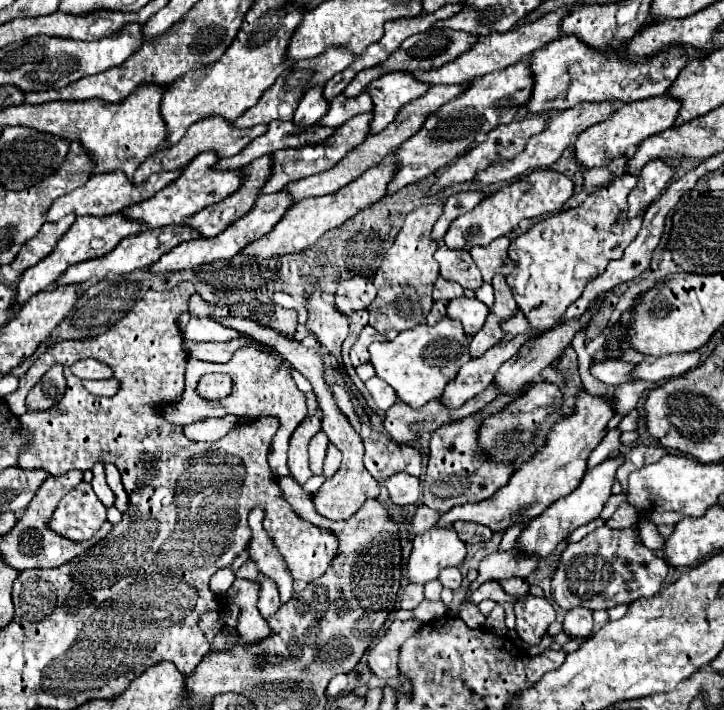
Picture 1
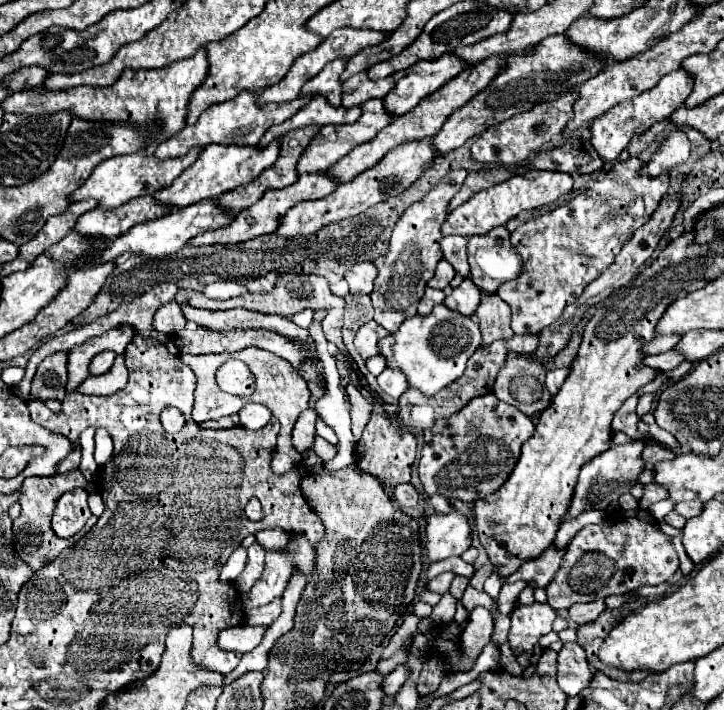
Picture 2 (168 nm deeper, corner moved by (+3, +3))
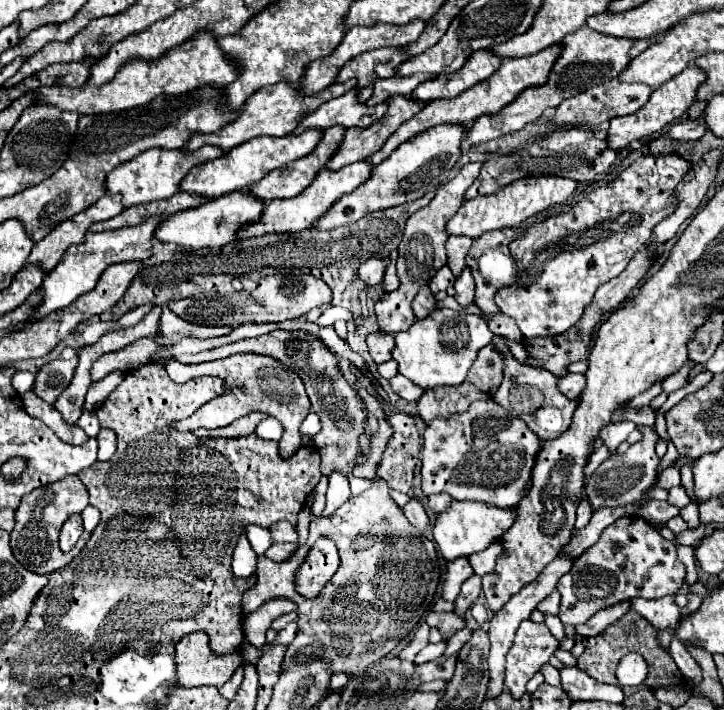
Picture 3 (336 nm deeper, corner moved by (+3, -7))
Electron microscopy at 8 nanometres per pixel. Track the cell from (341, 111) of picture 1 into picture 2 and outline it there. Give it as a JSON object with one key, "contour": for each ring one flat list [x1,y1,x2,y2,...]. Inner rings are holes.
{"contour":[[365,72,355,74,353,78,349,78,349,82,341,84,341,92,343,92,341,106,347,110,353,106,361,106,371,98,383,98,391,90,391,86,393,86,391,78,369,80]]}

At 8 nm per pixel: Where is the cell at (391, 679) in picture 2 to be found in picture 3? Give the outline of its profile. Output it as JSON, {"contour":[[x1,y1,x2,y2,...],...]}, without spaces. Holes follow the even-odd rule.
{"contour":[[457,654,453,656,439,656,437,660,425,662,421,666,417,666,417,670,421,672,421,680,423,682,431,682,431,680,449,680,453,676,455,670,455,662,457,662]]}

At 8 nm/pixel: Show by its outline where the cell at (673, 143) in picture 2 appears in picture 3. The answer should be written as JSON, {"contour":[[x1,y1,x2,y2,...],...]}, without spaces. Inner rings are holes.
{"contour":[[685,118,683,122,673,124,671,130,669,130,669,134,671,134,673,138,677,138,679,142,691,142,691,140,695,140,695,138,705,136,705,132,707,132,707,126,705,126,705,122,703,122,701,118,697,118,697,120]]}

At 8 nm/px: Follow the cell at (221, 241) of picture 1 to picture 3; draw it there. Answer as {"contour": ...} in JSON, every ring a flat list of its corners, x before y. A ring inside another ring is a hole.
{"contour":[[357,162,357,164,349,164,341,170,321,170,317,174,317,178,311,182,309,188,305,188,299,196,289,198,289,200,273,200,265,206,263,212,263,220,245,226,239,232,239,238,255,238,255,236,263,236,269,232,299,232,305,228,315,228,317,220,321,216,325,216,325,212,343,196,353,192,357,186,361,186,365,180,369,180,371,176,371,164,369,162]]}

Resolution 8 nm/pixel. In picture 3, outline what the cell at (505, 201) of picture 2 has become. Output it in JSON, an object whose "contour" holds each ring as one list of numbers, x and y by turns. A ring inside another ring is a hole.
{"contour":[[529,176,521,178,517,182,511,182,503,188,499,188,493,194,477,196,467,200,459,212,447,222,447,232,449,234,465,234,469,238,479,238,481,234,489,230,501,230,501,228,513,228,527,220,529,216,549,208,551,204,565,202,577,188,577,182,571,178,561,178,561,176]]}

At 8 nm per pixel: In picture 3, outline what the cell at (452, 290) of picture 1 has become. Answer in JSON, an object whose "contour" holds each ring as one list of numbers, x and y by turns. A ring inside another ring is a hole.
{"contour":[[443,266,443,268,431,278,429,288,431,288,431,292,435,294,435,292,439,292,439,290,447,290,449,286,453,286,453,282,455,282,453,272,449,270,449,266]]}

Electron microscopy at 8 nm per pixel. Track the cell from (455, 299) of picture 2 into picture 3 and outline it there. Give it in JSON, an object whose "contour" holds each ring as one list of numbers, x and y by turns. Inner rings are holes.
{"contour":[[469,266,455,280,455,298,457,298,457,302,461,306,473,304,473,298,475,298,475,280,471,276,471,268]]}

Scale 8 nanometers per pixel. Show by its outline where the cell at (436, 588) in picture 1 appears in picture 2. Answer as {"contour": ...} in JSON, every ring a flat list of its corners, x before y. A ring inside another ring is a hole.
{"contour":[[443,572,443,574,439,574,439,576,435,576,431,582,429,582,429,590,431,592,435,592,435,594,445,594,447,590,449,590,449,584,451,584,451,580,453,580,453,572]]}

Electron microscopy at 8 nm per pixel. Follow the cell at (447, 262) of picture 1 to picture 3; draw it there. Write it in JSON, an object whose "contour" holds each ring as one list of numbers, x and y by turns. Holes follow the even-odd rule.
{"contour":[[463,234,449,236,449,240,447,240,447,266,451,268,451,272,455,276,461,276,461,272,465,268,465,256,467,256,471,244,473,244,473,238,469,238,469,236,463,236]]}

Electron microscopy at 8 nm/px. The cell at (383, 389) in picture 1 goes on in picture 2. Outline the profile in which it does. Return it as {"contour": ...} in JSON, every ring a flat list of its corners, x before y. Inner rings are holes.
{"contour":[[385,368,385,370,377,376,377,382,379,382,381,390,383,390,385,394,389,394,391,398,395,398,395,400,409,388,409,384,405,382,405,376,403,376,399,370,389,370,389,368]]}

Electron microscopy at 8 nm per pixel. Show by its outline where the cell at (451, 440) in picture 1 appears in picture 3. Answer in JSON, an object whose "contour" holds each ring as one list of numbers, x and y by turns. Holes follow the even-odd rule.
{"contour":[[475,400,465,412,433,420,423,434,423,494,447,492,455,500,481,500,513,508,531,488,531,470,541,440,519,416,511,416,495,400]]}

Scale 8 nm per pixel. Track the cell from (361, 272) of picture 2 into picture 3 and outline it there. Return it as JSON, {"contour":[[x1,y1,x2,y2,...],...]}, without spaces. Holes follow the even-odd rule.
{"contour":[[369,258,361,268,359,268,359,278,367,284,367,286,375,286,383,282,383,274,385,274,385,264,379,258]]}

